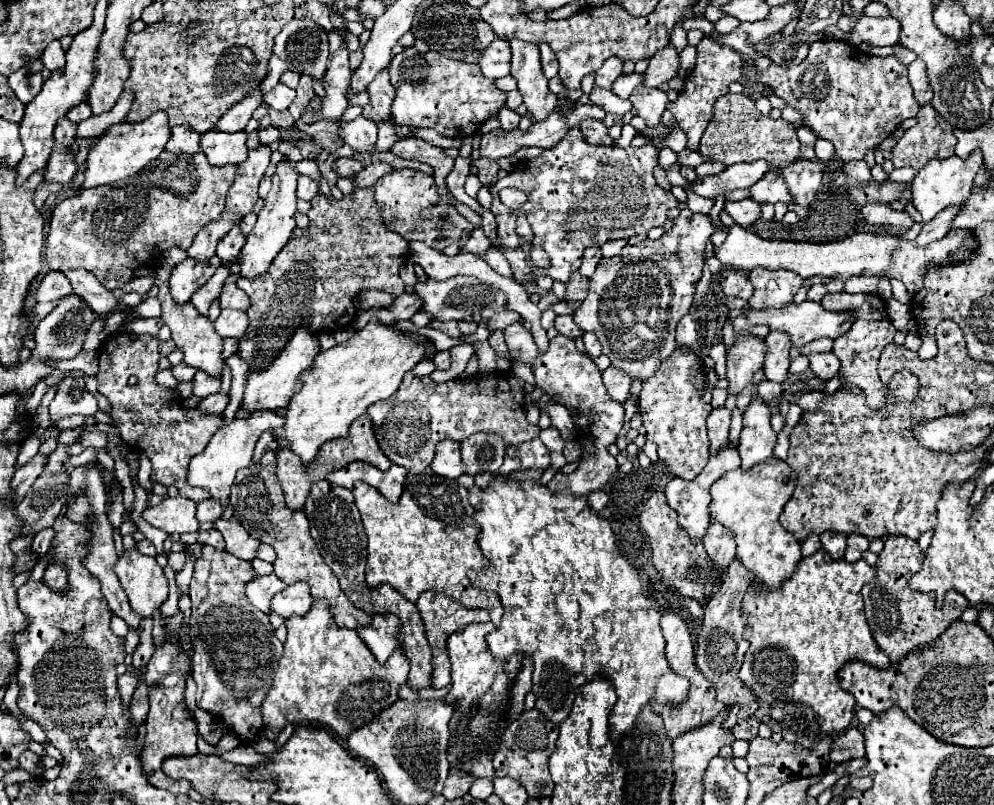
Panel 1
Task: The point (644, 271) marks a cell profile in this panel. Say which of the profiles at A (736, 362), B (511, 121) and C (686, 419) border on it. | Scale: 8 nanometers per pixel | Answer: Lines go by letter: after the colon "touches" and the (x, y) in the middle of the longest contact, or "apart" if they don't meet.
A: apart
B: apart
C: touches (662, 363)

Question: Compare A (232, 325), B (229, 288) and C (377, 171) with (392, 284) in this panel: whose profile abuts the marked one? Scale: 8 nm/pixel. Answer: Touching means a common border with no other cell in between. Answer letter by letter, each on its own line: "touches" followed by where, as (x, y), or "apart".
A: touches (247, 326)
B: touches (244, 292)
C: touches (363, 187)

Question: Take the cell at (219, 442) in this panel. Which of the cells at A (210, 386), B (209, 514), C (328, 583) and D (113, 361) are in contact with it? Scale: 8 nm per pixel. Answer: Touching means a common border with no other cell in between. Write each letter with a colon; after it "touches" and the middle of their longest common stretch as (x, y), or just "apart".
A: apart
B: touches (219, 501)
C: touches (233, 481)
D: touches (189, 464)

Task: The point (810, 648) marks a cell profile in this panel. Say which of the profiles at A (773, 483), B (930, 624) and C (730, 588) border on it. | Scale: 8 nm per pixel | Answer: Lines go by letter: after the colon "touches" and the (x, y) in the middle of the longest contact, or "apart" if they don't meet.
A: touches (783, 580)
B: touches (867, 620)
C: touches (743, 657)

